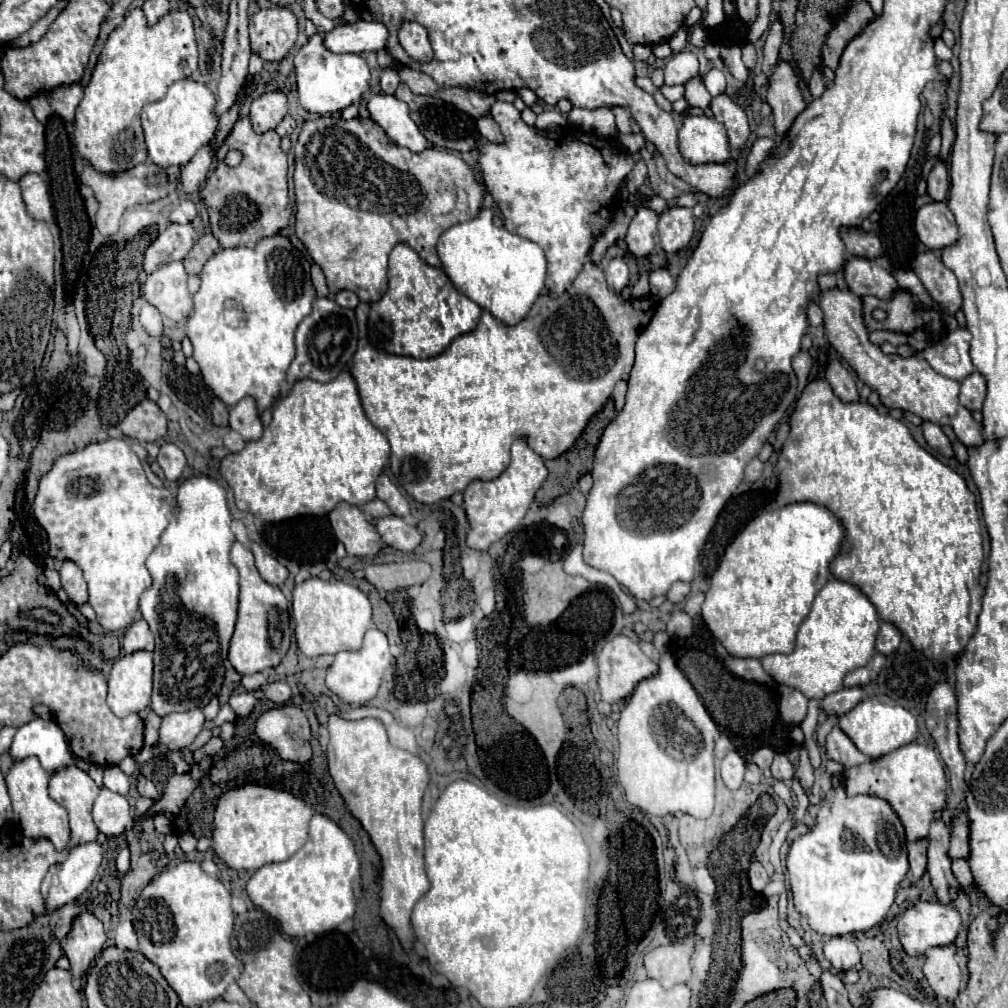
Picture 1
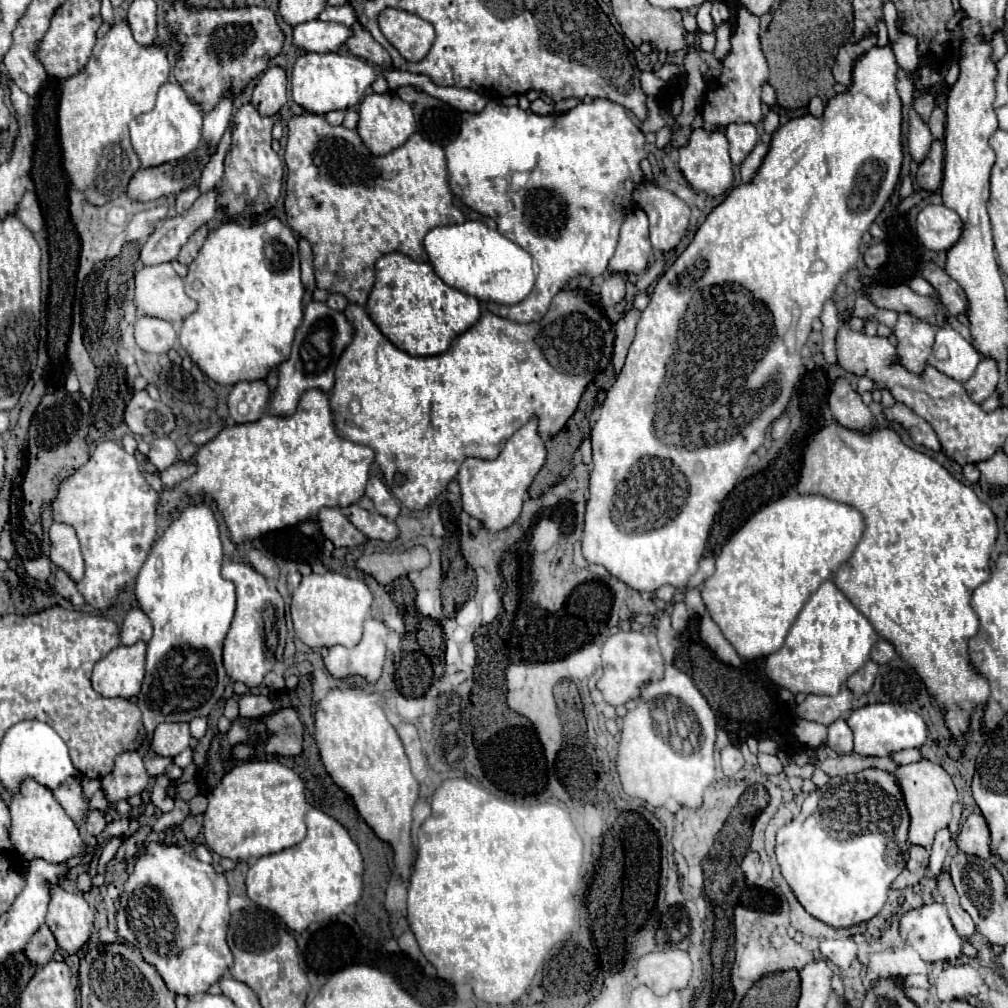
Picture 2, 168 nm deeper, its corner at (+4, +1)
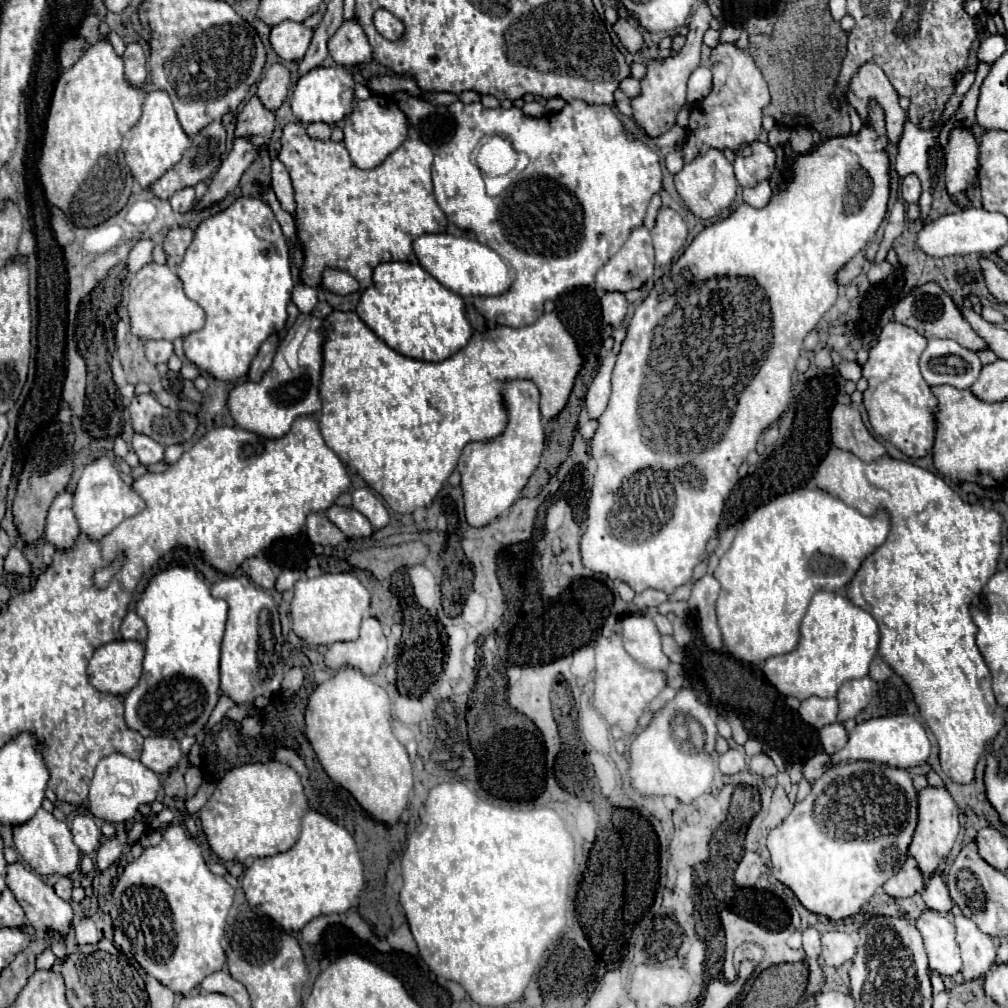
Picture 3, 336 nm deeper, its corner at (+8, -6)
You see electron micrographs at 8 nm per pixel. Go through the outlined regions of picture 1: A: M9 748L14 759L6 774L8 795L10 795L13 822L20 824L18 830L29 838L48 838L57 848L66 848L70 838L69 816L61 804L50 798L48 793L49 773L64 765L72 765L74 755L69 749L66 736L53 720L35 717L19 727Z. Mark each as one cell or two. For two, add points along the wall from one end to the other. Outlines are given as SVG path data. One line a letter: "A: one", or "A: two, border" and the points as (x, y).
A: two, border (14, 759), (34, 756), (49, 772)

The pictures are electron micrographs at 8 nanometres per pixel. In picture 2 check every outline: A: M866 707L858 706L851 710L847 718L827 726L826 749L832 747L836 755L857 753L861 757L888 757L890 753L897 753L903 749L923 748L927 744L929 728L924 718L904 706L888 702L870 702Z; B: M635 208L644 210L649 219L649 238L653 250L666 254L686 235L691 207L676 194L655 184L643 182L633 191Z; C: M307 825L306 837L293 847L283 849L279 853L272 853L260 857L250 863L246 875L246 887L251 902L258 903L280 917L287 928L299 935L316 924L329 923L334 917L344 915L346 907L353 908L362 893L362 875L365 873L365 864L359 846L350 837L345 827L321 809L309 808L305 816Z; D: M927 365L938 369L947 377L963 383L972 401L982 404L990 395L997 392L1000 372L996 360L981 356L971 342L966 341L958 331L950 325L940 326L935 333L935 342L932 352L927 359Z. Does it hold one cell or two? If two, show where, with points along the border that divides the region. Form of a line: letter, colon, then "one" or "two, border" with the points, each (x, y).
A: two, border (845, 718), (844, 720), (852, 732), (853, 752)
B: one
C: one
D: two, border (983, 357), (975, 370), (965, 383)

